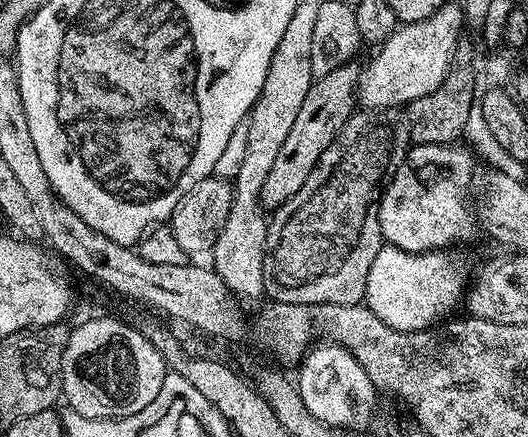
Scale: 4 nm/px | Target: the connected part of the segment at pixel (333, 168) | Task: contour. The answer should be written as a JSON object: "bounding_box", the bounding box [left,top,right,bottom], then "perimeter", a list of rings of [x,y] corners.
{"bounding_box":[263,107,413,305],"perimeter":[[[385,107],[382,109],[359,109],[349,117],[347,124],[341,128],[337,138],[331,142],[329,149],[321,153],[321,161],[309,173],[309,181],[301,185],[301,189],[294,197],[289,197],[285,205],[274,208],[267,225],[267,248],[263,258],[263,289],[268,300],[276,303],[309,303],[318,305],[332,303],[333,305],[353,305],[363,303],[365,293],[365,281],[369,277],[369,265],[373,265],[373,257],[385,246],[385,240],[379,224],[379,199],[383,196],[383,189],[390,183],[393,176],[404,166],[407,150],[413,147],[411,137],[411,124],[408,123],[406,114],[398,107]]]}

